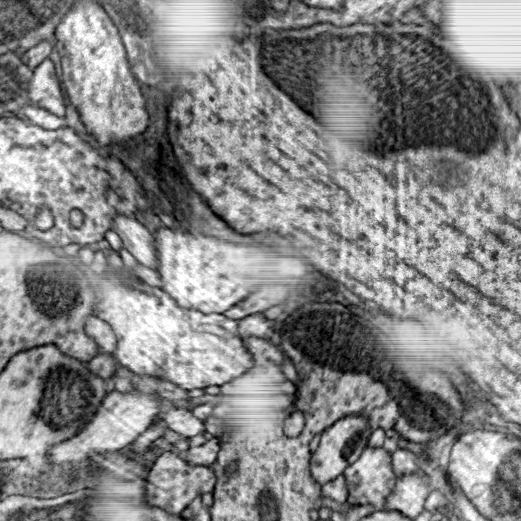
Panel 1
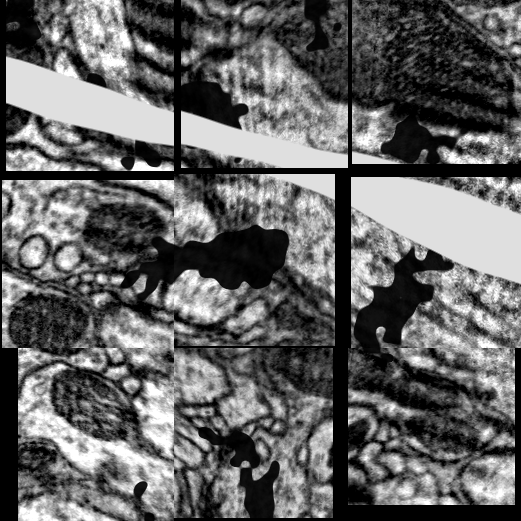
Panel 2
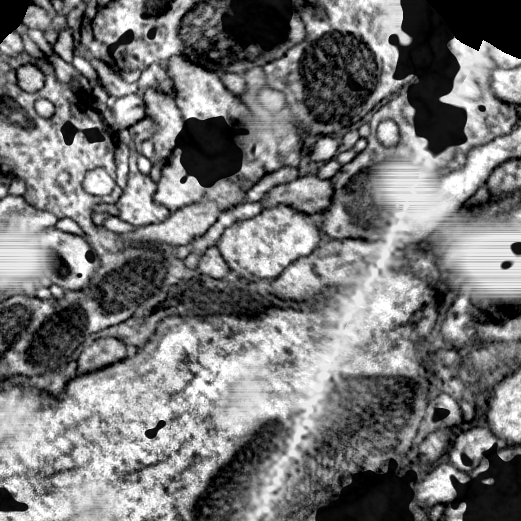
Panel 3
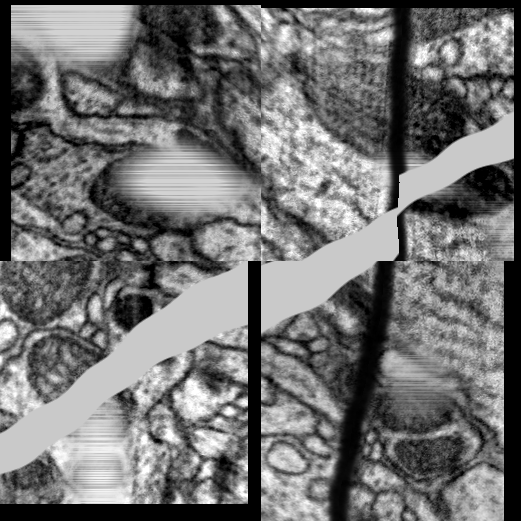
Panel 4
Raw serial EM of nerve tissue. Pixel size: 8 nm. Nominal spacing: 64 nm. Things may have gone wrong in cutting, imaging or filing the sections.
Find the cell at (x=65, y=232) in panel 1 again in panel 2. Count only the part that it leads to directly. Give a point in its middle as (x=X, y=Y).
(x=122, y=228)

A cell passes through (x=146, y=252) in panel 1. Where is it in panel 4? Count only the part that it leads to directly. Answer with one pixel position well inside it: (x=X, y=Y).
(x=173, y=249)

